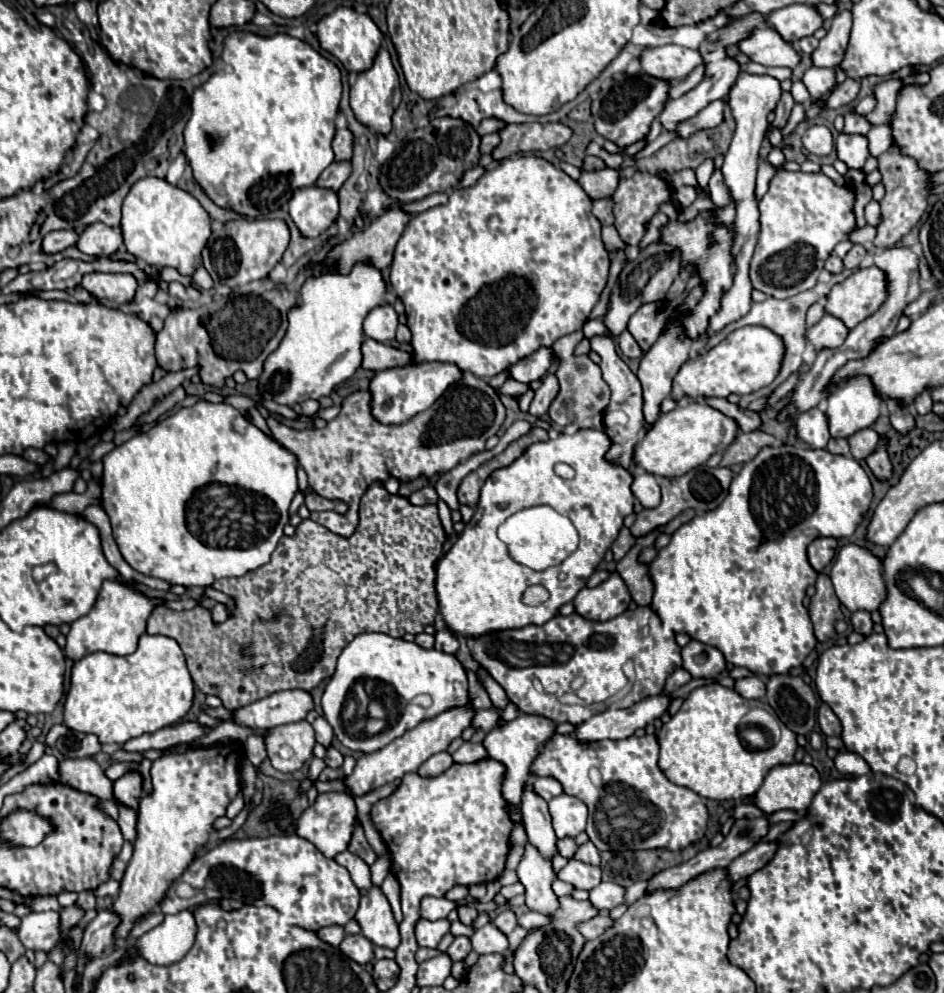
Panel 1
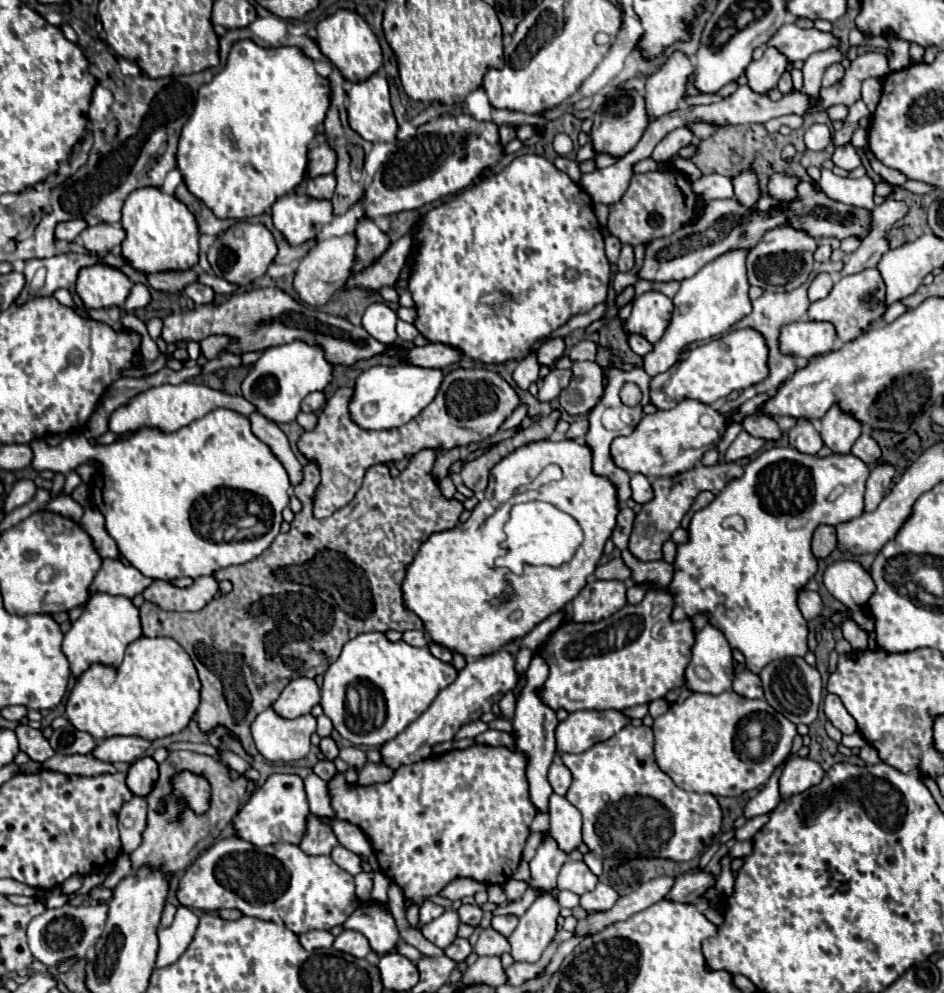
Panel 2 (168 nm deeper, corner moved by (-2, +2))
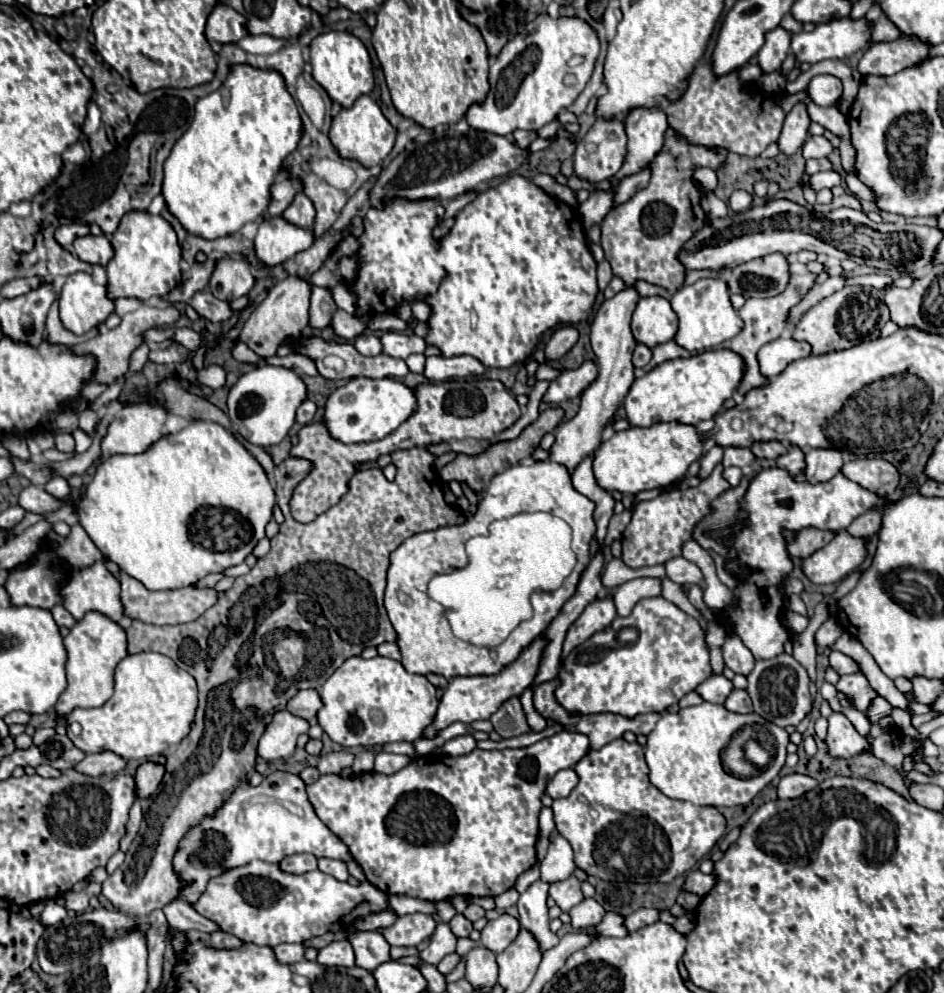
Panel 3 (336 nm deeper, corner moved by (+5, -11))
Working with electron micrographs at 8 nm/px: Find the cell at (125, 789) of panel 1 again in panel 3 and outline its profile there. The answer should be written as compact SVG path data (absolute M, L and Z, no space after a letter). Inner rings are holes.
M157 763L139 765L139 769L135 773L137 797L139 799L147 799L149 795L153 795L153 791L161 783L161 779L163 779L163 765L157 765Z

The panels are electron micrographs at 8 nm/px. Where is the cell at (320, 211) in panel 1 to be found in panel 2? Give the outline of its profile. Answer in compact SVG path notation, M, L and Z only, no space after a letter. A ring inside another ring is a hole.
M290 192L272 204L274 228L290 246L316 238L324 224L332 220L330 200L312 200L306 194Z

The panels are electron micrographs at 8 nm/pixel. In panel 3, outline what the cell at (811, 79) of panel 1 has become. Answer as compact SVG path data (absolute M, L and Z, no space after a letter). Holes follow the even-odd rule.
M817 75L811 79L807 93L811 97L813 103L821 105L821 107L829 107L829 105L837 105L841 99L841 81L833 75Z

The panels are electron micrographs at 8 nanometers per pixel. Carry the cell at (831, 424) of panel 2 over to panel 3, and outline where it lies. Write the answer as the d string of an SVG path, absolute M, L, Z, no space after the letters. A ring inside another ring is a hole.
M807 449L805 475L811 483L823 483L835 477L843 467L843 453L839 449Z

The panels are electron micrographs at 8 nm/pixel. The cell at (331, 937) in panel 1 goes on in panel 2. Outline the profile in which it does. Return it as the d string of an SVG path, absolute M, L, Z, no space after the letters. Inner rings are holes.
M312 930L312 932L300 934L298 940L306 950L316 950L316 948L330 948L334 942L334 936L326 930Z

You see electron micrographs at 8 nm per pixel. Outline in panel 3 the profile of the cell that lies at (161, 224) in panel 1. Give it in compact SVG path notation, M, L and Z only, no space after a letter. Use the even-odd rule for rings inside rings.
M147 211L125 213L113 233L111 245L115 249L115 257L107 265L107 291L111 299L137 297L145 301L153 295L167 295L181 283L181 247L177 233L161 215L151 215Z

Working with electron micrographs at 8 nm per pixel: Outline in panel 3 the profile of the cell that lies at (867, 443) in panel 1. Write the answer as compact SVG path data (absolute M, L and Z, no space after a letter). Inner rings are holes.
M853 459L847 461L841 471L847 479L877 495L891 495L899 485L897 469L885 459Z

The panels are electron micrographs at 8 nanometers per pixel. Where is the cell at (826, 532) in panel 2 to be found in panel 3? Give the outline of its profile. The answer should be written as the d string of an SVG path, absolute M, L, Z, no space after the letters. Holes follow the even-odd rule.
M801 529L797 535L785 533L787 541L789 541L789 553L797 559L805 559L811 557L817 549L823 549L833 537L833 531L821 531L821 529Z

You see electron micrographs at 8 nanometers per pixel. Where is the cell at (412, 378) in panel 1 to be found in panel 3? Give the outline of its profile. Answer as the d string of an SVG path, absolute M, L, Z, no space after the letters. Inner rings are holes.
M357 377L347 385L339 387L325 403L325 423L329 433L343 443L363 443L377 441L393 433L401 423L405 423L417 411L417 397L405 383L385 377L367 379Z

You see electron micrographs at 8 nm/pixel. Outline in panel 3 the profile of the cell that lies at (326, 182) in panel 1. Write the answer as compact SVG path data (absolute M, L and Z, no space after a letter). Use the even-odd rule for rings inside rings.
M297 193L295 201L287 207L287 211L283 213L283 217L299 227L313 227L315 221L315 209L313 209L313 201L309 201L309 197L305 197L305 193Z

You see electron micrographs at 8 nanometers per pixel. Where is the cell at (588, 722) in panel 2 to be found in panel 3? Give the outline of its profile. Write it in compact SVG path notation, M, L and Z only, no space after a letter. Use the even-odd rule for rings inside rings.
M561 731L523 749L475 749L463 757L423 755L393 775L363 773L353 779L321 775L307 787L307 795L317 817L349 847L367 881L383 893L429 901L453 895L497 897L511 889L517 877L537 863L537 819L543 807L541 795L545 791L545 781L561 769L573 767L589 751L589 737Z

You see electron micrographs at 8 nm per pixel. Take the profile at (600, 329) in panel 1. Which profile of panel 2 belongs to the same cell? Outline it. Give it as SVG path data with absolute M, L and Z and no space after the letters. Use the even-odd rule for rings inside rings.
M656 290L644 292L632 304L632 314L624 320L622 328L628 334L642 334L648 342L656 344L670 324L674 304L672 300Z

